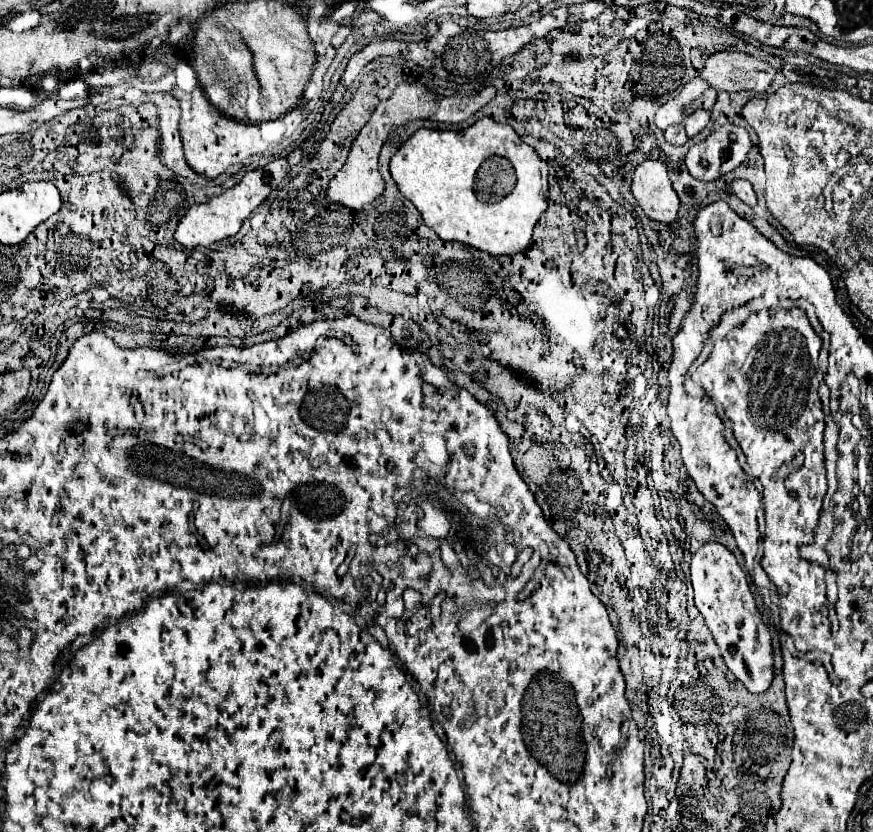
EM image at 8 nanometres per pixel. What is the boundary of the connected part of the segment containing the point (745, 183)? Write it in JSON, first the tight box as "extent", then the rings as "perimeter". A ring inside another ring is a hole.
{"extent":[731,180,757,206],"perimeter":[[[733,180],[731,182],[731,192],[739,200],[743,200],[745,204],[749,204],[749,206],[757,204],[757,194],[755,194],[755,190],[753,190],[753,186],[751,186],[749,180]]]}

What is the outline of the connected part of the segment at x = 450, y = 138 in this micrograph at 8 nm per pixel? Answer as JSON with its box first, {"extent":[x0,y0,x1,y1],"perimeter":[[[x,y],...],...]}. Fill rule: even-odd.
{"extent":[391,118,549,256],"perimeter":[[[481,118],[465,130],[417,130],[391,158],[391,176],[401,194],[415,204],[423,222],[441,238],[469,244],[493,256],[513,256],[527,248],[533,226],[547,210],[549,166],[521,142],[509,124]]]}

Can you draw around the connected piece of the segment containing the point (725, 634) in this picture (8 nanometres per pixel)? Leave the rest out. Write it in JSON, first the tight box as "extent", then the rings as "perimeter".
{"extent":[691,542,775,692],"perimeter":[[[717,542],[703,544],[691,558],[691,584],[695,592],[695,606],[703,614],[705,624],[721,650],[725,666],[745,684],[749,692],[765,692],[775,676],[773,638],[749,590],[747,576],[735,556]]]}

